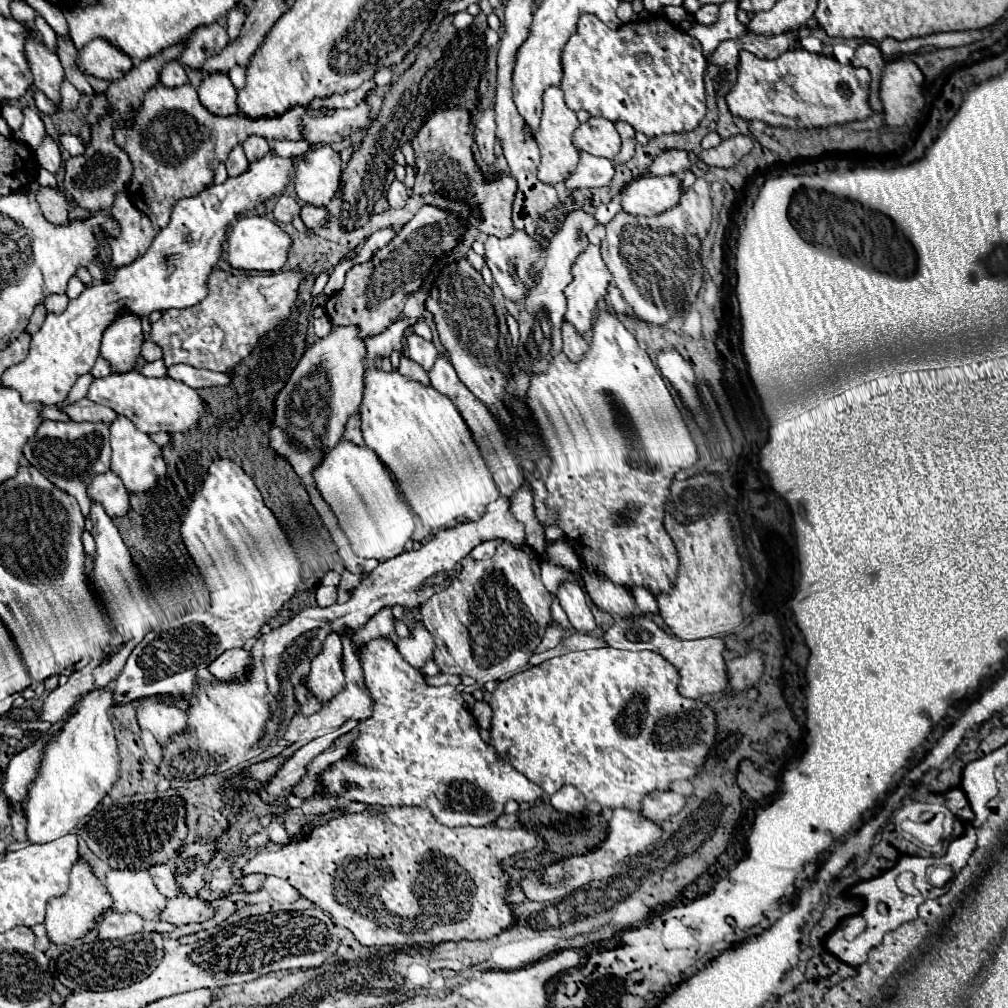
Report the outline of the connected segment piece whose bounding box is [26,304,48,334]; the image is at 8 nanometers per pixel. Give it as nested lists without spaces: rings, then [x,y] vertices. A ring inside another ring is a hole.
[[[38,304],[36,310],[34,310],[34,314],[32,314],[32,318],[30,318],[30,324],[28,324],[26,332],[28,332],[28,334],[36,334],[36,332],[40,330],[46,314],[48,314],[48,312],[46,312],[46,306],[44,306],[44,304]]]

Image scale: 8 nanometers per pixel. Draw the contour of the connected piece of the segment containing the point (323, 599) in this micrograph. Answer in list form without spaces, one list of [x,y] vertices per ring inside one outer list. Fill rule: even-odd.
[[[320,584],[315,593],[316,602],[320,607],[328,607],[336,602],[336,586],[324,586]]]

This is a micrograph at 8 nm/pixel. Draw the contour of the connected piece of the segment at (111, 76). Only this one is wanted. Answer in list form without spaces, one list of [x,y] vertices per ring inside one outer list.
[[[92,40],[82,50],[76,52],[76,66],[84,76],[104,78],[108,82],[120,80],[132,68],[132,60],[122,56],[122,52],[114,52],[106,40]]]

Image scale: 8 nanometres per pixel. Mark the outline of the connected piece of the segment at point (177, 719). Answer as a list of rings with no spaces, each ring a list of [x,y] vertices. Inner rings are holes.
[[[144,698],[138,702],[138,724],[164,744],[172,734],[186,728],[186,712],[176,706],[168,706],[158,698]]]

